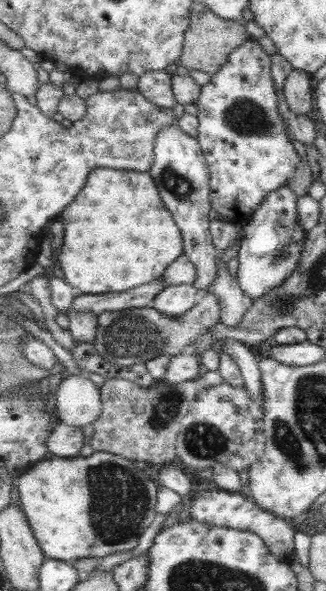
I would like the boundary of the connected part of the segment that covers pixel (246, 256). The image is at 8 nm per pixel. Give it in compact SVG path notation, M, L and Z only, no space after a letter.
M289 184L281 186L264 199L261 207L244 227L244 236L237 257L240 261L238 282L248 301L254 302L282 286L300 264L307 231L299 224L298 198Z

